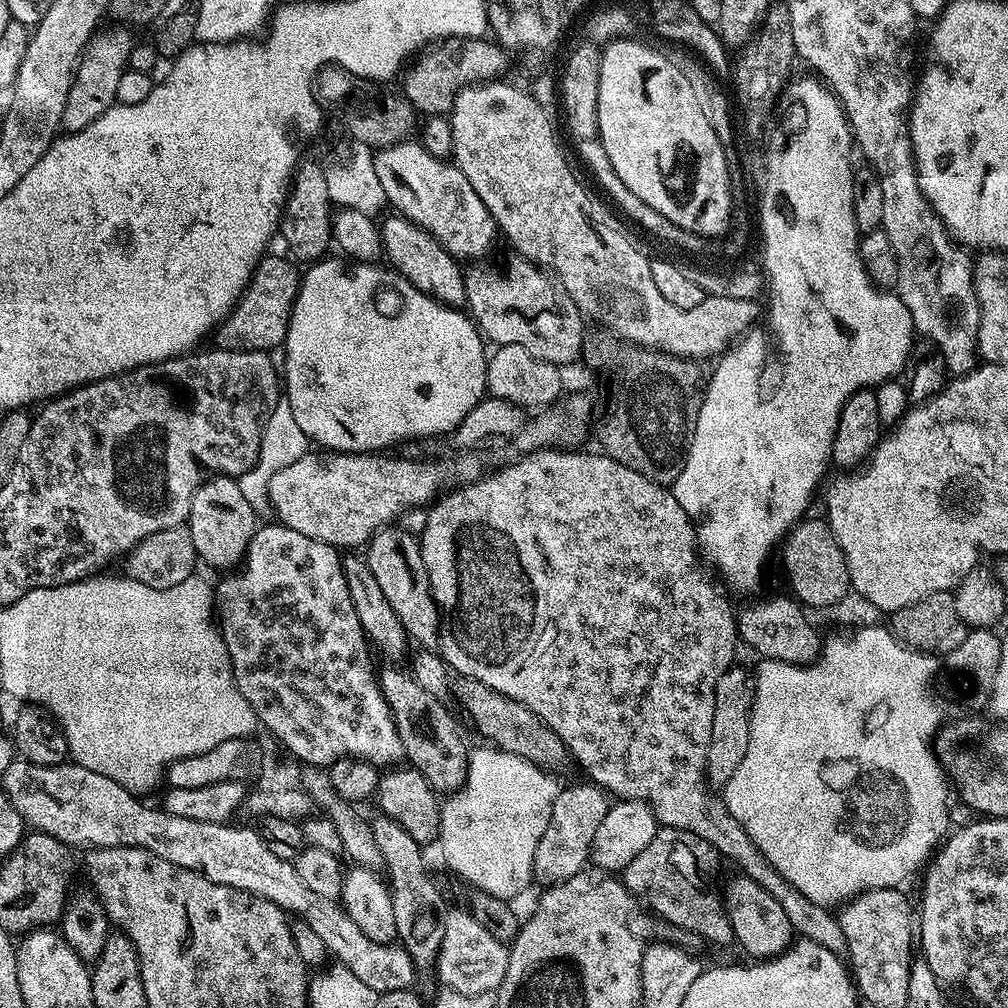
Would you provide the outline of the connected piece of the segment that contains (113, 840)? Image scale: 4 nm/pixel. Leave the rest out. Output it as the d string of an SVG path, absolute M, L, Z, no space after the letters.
M23 758L13 759L10 766L6 766L6 774L2 777L2 790L10 798L10 802L14 806L14 810L18 810L18 814L24 819L25 825L29 829L44 832L47 836L53 836L65 846L73 846L72 844L92 844L93 849L98 848L141 848L142 850L150 850L150 854L158 854L158 858L166 858L166 862L174 862L174 866L182 866L189 868L195 872L202 873L207 880L215 884L225 884L231 888L237 888L243 892L248 892L251 896L261 896L270 902L274 902L286 914L291 914L295 919L306 922L306 926L310 926L310 930L314 930L314 934L318 934L318 938L322 938L322 942L328 947L329 953L339 963L346 966L346 970L350 970L350 974L360 979L365 986L370 986L370 990L374 990L377 994L381 992L393 992L394 990L402 990L403 988L411 989L412 985L412 972L414 973L414 965L410 954L399 943L389 942L387 944L379 944L376 940L366 938L366 934L362 934L362 930L358 930L358 925L348 917L344 905L334 901L327 900L326 898L318 898L318 894L314 894L314 890L310 890L310 886L306 886L304 880L298 875L295 863L292 860L283 860L278 855L270 850L266 841L264 841L261 833L254 827L252 828L232 828L231 823L215 824L214 822L194 822L194 818L178 818L174 814L164 811L163 807L156 806L151 808L148 804L143 804L141 797L135 792L127 792L121 784L114 782L114 778L106 778L106 774L98 774L94 770L86 770L80 764L75 762L65 762L62 764L34 764L31 760Z

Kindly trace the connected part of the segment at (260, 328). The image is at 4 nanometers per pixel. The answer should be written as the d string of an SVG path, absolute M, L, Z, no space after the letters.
M265 254L257 260L256 269L239 302L232 307L232 313L214 329L217 349L226 352L268 352L283 345L302 275L301 269L296 269L297 265L287 255L284 256Z

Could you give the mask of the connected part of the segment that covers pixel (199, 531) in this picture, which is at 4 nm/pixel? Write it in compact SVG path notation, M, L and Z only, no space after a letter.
M219 474L205 479L190 502L190 514L186 521L190 538L194 538L197 557L203 563L205 560L212 568L235 569L243 561L256 533L256 516L257 509L252 508L250 502L246 502L246 497L242 495L239 479Z

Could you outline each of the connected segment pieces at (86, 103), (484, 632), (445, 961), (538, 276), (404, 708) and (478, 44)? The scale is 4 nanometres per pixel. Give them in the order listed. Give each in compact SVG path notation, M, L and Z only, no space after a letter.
M112 26L116 28L108 28L97 31L92 39L86 45L86 51L81 55L79 64L76 65L76 71L72 77L72 85L70 86L70 94L66 98L66 106L62 110L62 118L60 123L65 133L77 132L86 126L90 126L90 122L94 122L102 115L107 108L112 107L116 103L116 95L118 94L118 81L122 79L122 74L128 71L128 55L132 52L134 37L131 36L129 29L124 26Z
M549 446L529 452L521 455L521 460L516 460L489 476L488 473L481 475L479 480L445 491L428 508L426 530L418 539L428 585L442 617L438 641L440 657L455 675L457 672L457 677L486 682L490 690L498 690L498 694L506 694L506 698L522 702L526 710L534 713L568 747L569 757L573 761L576 759L588 771L587 779L591 783L600 785L605 792L622 800L645 800L652 805L656 819L663 827L686 830L710 842L710 846L714 846L714 850L725 861L733 860L743 875L758 882L758 886L762 886L766 894L774 894L774 899L781 904L786 918L790 918L790 926L797 937L818 942L818 946L826 946L826 950L833 952L837 958L843 957L848 947L837 913L818 902L810 902L806 894L794 890L794 886L790 886L790 882L786 882L786 878L782 878L782 874L778 874L778 870L770 866L758 846L754 846L750 834L746 834L742 822L738 822L738 818L730 814L723 799L708 783L706 754L710 750L710 730L714 730L714 694L718 678L722 678L722 674L726 674L726 670L733 667L735 661L732 659L736 656L736 644L738 645L737 613L732 610L732 604L728 601L729 593L721 587L717 577L709 571L702 559L692 519L688 517L686 510L682 510L682 506L678 506L675 494L665 485L650 482L650 478L642 478L638 470L622 466L622 462L607 454L591 456L588 452L580 451L584 450L557 450Z
M460 910L460 912L449 911L445 915L444 944L440 947L440 953L434 965L434 973L436 972L436 976L441 980L441 985L444 988L453 988L454 991L462 994L495 993L506 974L507 965L508 948L502 942L498 942L498 938L492 937L484 927L478 926L478 922L474 922L474 918L467 910Z
M512 254L509 257L504 264L504 269L491 268L488 262L476 262L464 273L466 282L464 304L472 319L475 320L476 327L480 329L481 336L485 341L492 343L493 340L493 345L496 346L501 344L522 346L522 350L530 350L534 358L542 358L557 366L579 361L586 347L586 339L584 340L586 320L580 307L564 293L563 288L545 269L537 268L525 256Z
M384 666L380 668L378 679L380 689L386 698L386 706L390 706L394 726L398 730L398 738L402 738L404 755L407 763L417 768L430 782L430 786L438 794L451 794L466 782L468 769L469 745L464 745L464 736L456 725L454 717L448 713L448 704L434 698L412 677L411 671L400 669L400 666Z
M453 38L439 41L435 46L421 51L407 65L403 73L402 95L417 113L425 117L448 116L456 94L470 84L495 81L504 72L509 57L499 44L488 38Z

